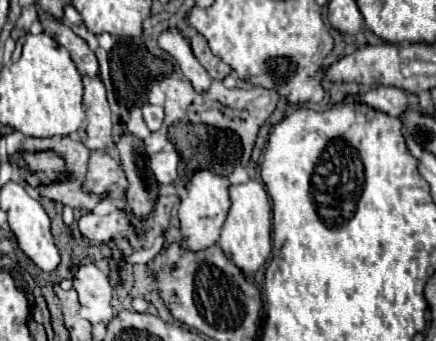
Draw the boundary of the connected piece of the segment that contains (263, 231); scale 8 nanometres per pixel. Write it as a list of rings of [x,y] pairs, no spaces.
[[[246,181],[242,185],[230,185],[230,213],[226,217],[226,223],[222,227],[220,235],[220,249],[242,269],[246,275],[254,275],[270,257],[272,243],[270,243],[270,227],[272,227],[272,203],[268,199],[268,193],[260,181]]]

